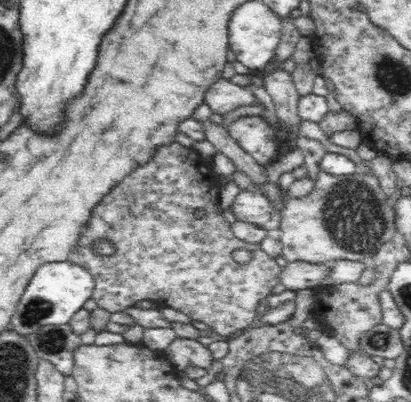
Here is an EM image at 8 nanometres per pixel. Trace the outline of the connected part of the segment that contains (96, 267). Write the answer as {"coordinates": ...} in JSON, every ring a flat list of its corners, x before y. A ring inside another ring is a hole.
{"coordinates":[[176,141,158,147,149,161,143,165,139,165,133,170,133,172,131,172,131,174,125,177,122,181,119,181,104,196,103,200,99,201,99,204,96,204,93,207,89,222,82,230,77,246,68,258,69,262,82,266,94,278,92,298,97,305,105,308,108,312,116,313,122,312,129,307,136,306,136,303,140,300,147,299,159,304,161,307,168,307,182,312,192,321,199,320,203,325,209,326,211,330,217,332,219,336,223,336,223,338,226,339,237,334,239,330,247,330,247,328,253,324,255,317,259,316,257,312,259,302,263,299,267,299,267,296,272,294,271,290,274,286,280,283,278,274,282,268,275,261,276,257,271,256,271,253,265,252,261,248,260,243,250,243,239,239,239,237,235,236,235,233,232,231,232,224,222,220,222,217,219,216,219,214,221,215,221,212,219,212,217,204,219,204,220,188,223,185,221,182,222,180,213,172,211,167,207,167,206,160,201,157,193,147,182,146],[199,210,203,210,203,216,201,216,201,218,197,218,197,212,199,212],[102,236,111,239,111,241,115,241,115,245,117,245,117,254,115,254,115,256,111,256,111,258,99,258,93,254,91,243],[239,247,253,251,253,260,251,260,249,264,237,264,233,258,231,258,231,253]]}

